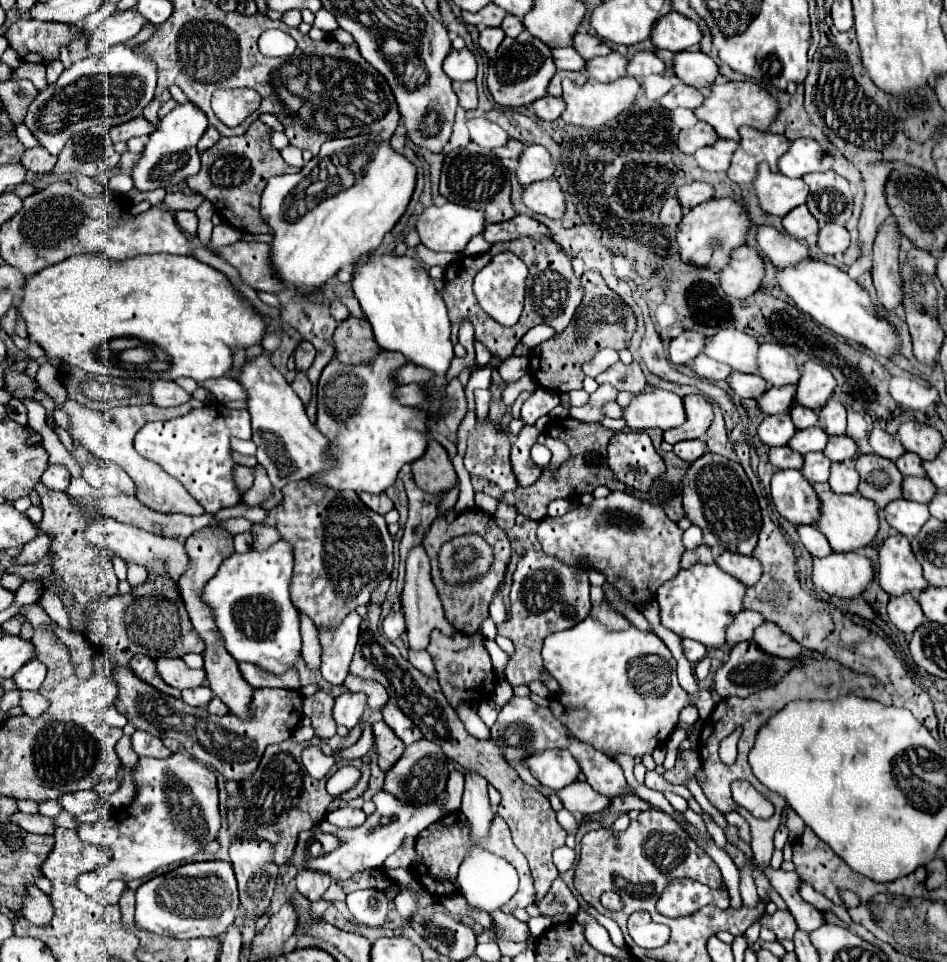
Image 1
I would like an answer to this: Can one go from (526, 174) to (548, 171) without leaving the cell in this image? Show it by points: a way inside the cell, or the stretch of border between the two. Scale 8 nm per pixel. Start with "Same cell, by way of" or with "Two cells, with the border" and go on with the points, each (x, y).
Same cell, by way of (536, 166)

